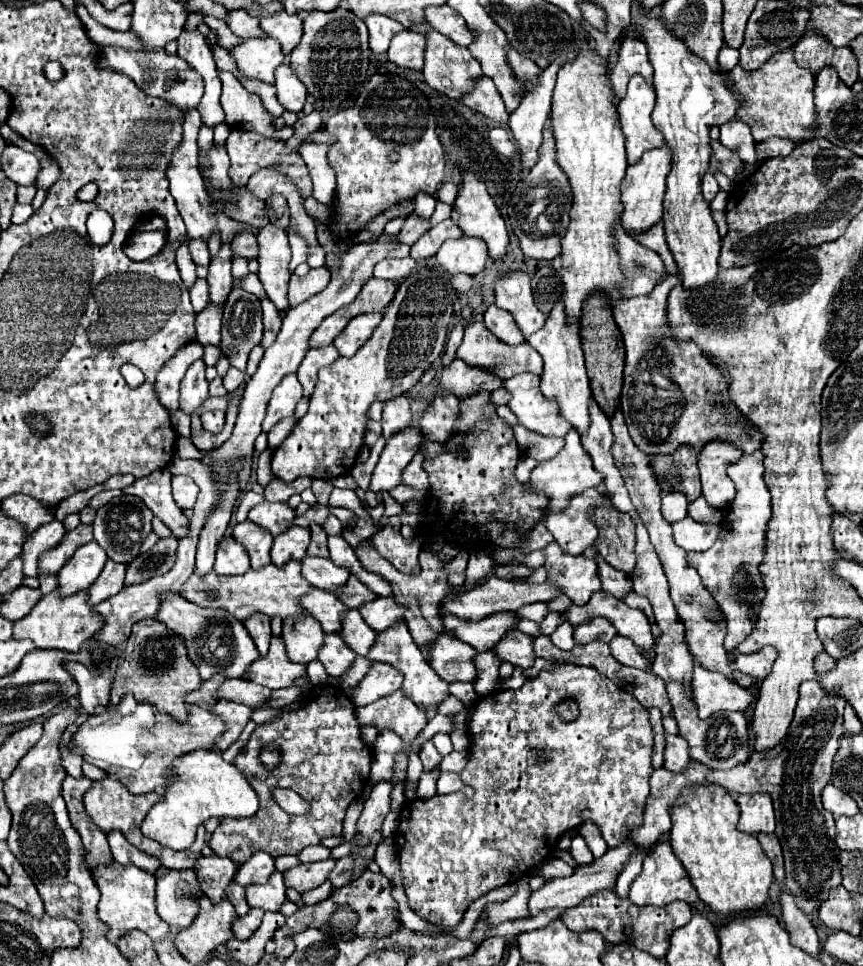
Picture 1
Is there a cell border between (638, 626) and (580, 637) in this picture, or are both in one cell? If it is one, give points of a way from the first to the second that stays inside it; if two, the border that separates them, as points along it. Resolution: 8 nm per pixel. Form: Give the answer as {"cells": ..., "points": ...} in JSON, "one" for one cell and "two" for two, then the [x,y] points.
{"cells":"two","points":[[576,628],[581,626],[581,623],[602,617],[608,619],[615,626],[618,634]]}

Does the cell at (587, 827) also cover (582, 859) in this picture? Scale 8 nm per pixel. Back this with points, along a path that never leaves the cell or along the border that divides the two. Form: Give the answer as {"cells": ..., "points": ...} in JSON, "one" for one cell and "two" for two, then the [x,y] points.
{"cells":"two","points":[[577,831],[583,836],[583,839],[585,840],[587,847],[589,847],[589,849],[591,850],[594,859]]}

